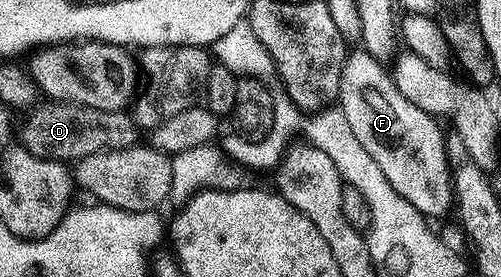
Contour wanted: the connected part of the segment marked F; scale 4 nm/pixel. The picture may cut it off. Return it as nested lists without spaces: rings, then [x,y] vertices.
[[[357,48],[353,54],[351,51],[345,57],[342,68],[338,109],[346,116],[354,136],[358,136],[358,144],[362,144],[366,152],[370,152],[370,157],[380,165],[386,180],[390,180],[390,184],[398,194],[405,200],[410,200],[410,204],[414,204],[418,212],[435,220],[442,217],[448,209],[451,211],[454,206],[453,175],[445,146],[446,134],[440,131],[441,123],[435,117],[422,111],[417,105],[410,104],[402,96],[402,92],[395,86],[393,75],[384,69],[386,69],[385,63],[370,56],[367,50]]]

